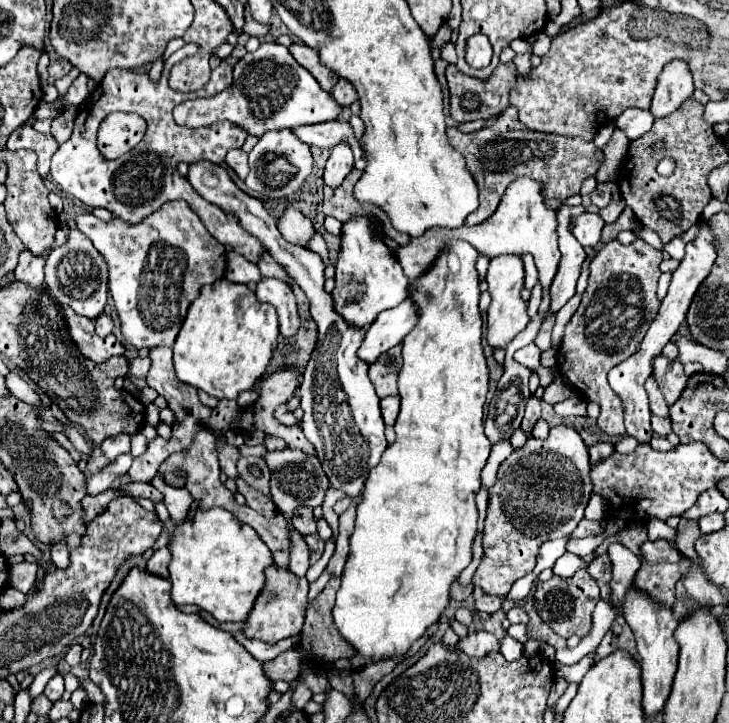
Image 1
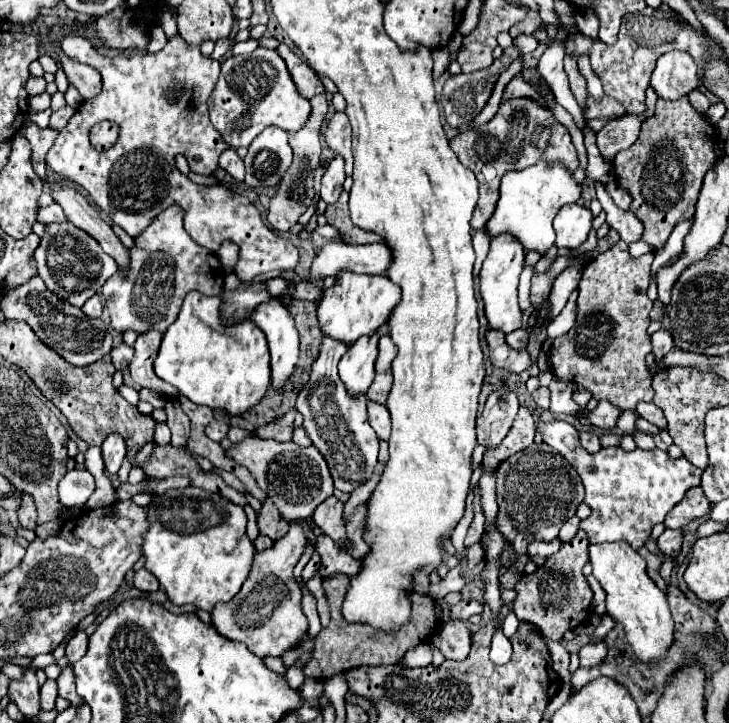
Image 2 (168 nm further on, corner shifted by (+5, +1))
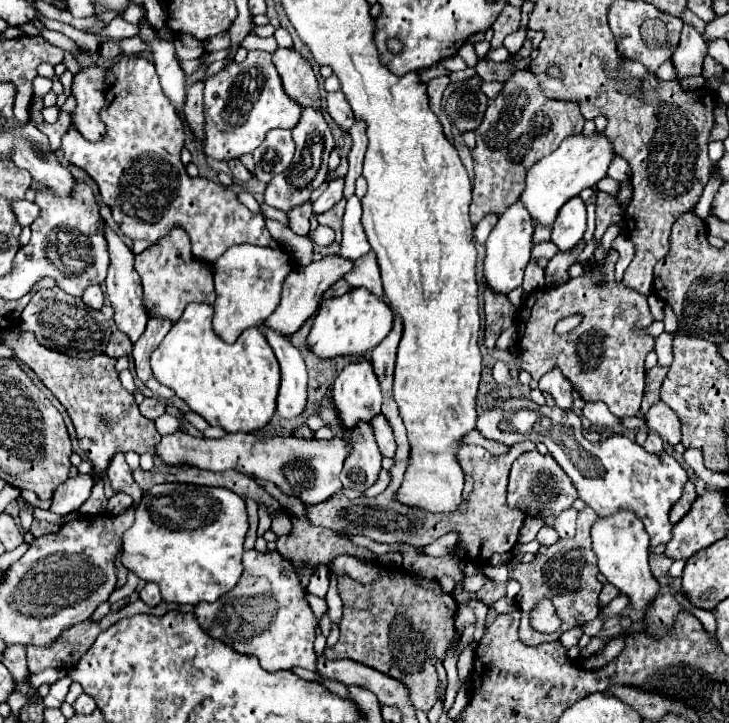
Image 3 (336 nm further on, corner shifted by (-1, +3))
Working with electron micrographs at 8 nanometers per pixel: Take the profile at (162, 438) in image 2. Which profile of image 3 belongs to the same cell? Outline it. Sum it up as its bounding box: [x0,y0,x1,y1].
[155,432,353,504]

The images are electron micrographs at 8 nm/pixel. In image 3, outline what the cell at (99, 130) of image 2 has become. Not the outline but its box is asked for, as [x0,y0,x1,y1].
[71,66,105,142]

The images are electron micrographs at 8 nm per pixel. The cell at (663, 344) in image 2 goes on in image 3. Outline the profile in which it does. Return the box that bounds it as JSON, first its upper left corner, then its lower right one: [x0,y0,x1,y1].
[655,332,673,366]

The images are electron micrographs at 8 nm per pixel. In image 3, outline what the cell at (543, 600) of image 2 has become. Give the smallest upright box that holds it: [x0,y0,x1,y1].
[511,506,603,644]

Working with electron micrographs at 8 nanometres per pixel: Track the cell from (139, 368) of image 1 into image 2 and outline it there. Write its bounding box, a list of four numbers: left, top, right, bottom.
[111,344,133,370]

